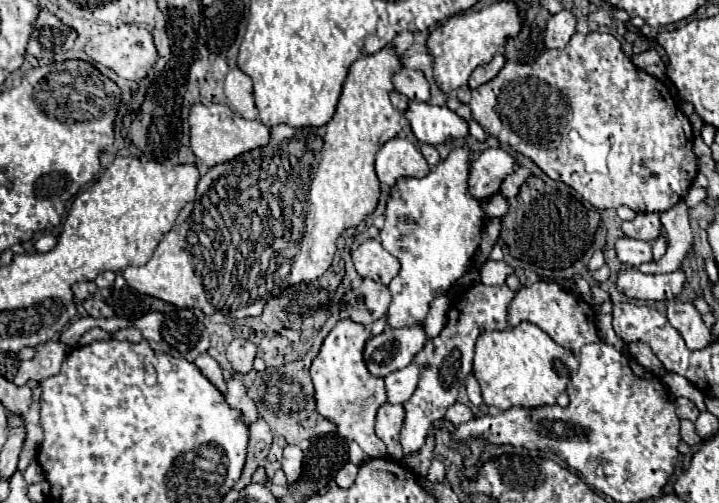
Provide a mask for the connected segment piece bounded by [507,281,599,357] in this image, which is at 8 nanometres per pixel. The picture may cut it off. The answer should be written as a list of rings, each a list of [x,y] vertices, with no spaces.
[[[537,281],[529,287],[521,287],[515,293],[513,303],[509,303],[507,327],[517,327],[523,321],[529,321],[529,323],[537,325],[539,329],[543,329],[555,343],[569,349],[575,357],[579,355],[581,345],[595,343],[599,339],[597,325],[595,325],[595,311],[591,309],[591,305],[585,299],[561,289],[557,283]]]

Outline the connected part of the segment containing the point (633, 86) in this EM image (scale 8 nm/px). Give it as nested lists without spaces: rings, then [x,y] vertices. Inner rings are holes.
[[[575,33],[563,51],[547,51],[533,65],[521,65],[521,63],[507,61],[503,65],[503,69],[497,73],[497,77],[493,77],[489,83],[483,83],[481,87],[473,89],[471,95],[473,95],[471,97],[471,103],[469,103],[471,117],[491,137],[499,139],[501,143],[507,143],[515,153],[521,153],[521,155],[529,157],[551,179],[563,181],[565,185],[573,187],[595,209],[617,209],[621,205],[627,205],[635,213],[653,213],[653,211],[663,213],[663,211],[671,209],[673,205],[677,205],[681,199],[685,199],[685,195],[687,195],[693,179],[699,173],[697,157],[693,153],[693,131],[691,131],[691,123],[683,115],[683,111],[677,107],[675,99],[671,97],[671,91],[659,79],[655,79],[649,73],[645,73],[643,69],[635,67],[631,63],[631,59],[625,55],[625,51],[621,49],[621,43],[613,35],[609,35],[609,33],[587,33],[587,35]]]

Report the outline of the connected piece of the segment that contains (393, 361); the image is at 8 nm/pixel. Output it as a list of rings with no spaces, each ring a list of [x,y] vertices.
[[[421,325],[403,329],[387,329],[365,343],[363,359],[371,375],[387,377],[393,371],[405,369],[423,349],[427,337]]]

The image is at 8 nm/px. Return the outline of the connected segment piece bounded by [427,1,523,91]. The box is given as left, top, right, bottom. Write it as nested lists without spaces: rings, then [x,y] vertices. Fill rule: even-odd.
[[[501,1],[493,3],[487,9],[481,9],[477,13],[463,13],[451,17],[445,25],[437,27],[427,41],[427,47],[433,55],[433,75],[437,85],[443,91],[455,91],[457,87],[465,85],[469,75],[477,65],[487,63],[501,47],[505,47],[505,41],[515,37],[523,27],[523,13],[517,3],[513,1]]]

